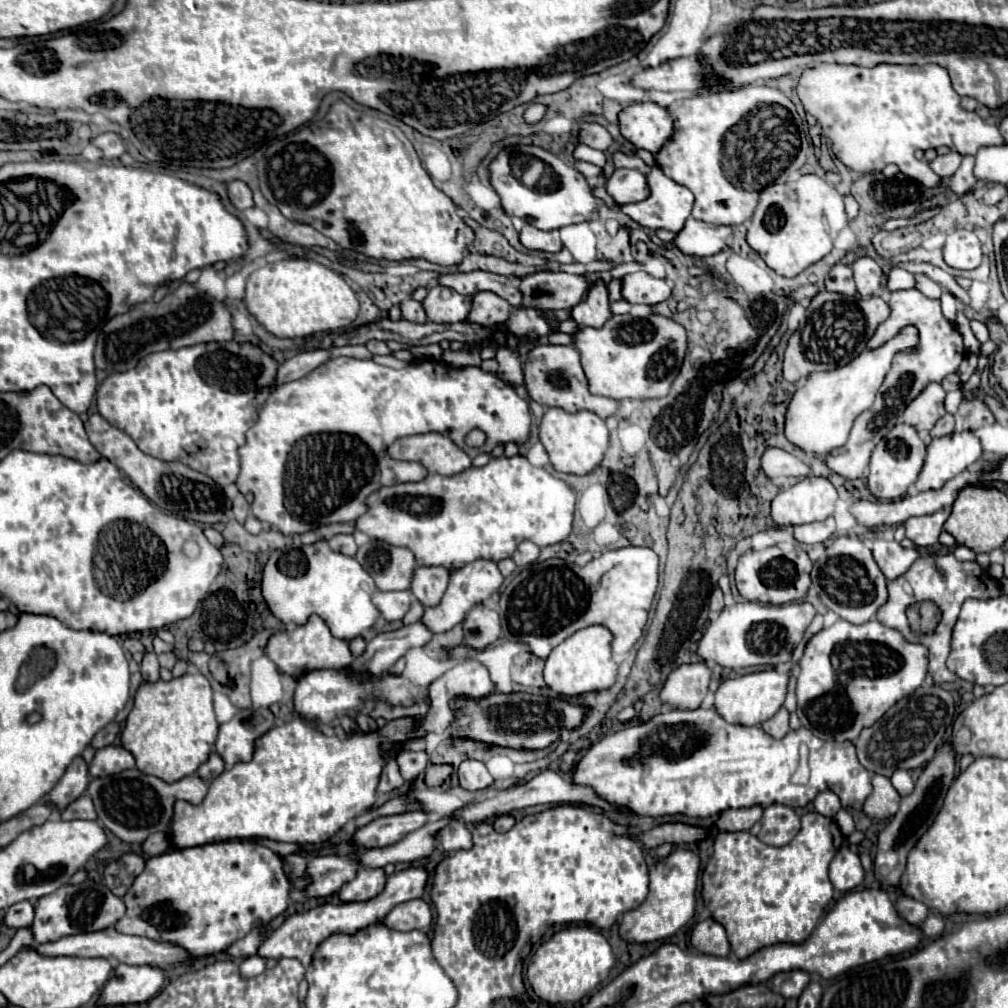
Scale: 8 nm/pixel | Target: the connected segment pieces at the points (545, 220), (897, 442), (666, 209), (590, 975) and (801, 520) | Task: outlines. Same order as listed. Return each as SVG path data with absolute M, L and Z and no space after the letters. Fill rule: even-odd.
M508 146L496 154L488 164L490 184L500 196L500 206L508 216L518 216L538 230L556 230L568 224L586 222L594 216L600 206L600 200L592 194L592 188L586 184L586 178L572 166L566 166L552 152L538 146ZM540 160L540 192L526 184L524 176L532 162Z
M896 424L874 448L870 458L870 474L868 474L868 488L876 498L896 500L906 496L906 490L918 478L926 458L926 444L918 438L916 430L908 424Z
M658 166L652 168L652 172L646 176L646 182L648 182L648 188L650 188L648 198L640 200L640 202L624 204L620 210L644 228L650 228L650 230L664 228L664 230L670 230L670 232L680 232L686 218L690 216L690 210L692 210L692 204L694 204L694 194L686 186L664 176L664 172Z
M570 926L556 932L550 940L540 944L528 962L528 982L536 996L550 1004L580 1002L594 990L610 972L614 952L608 940L592 926Z
M808 476L778 492L778 496L772 500L772 520L782 528L826 520L832 516L836 500L838 492L828 478Z

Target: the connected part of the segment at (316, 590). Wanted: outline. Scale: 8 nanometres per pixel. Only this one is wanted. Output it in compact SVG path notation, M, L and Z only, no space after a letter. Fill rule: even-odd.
M326 540L310 546L274 550L262 572L262 596L270 612L284 624L306 624L312 614L328 622L334 636L352 640L372 628L378 610L372 604L372 576L350 556L334 552Z

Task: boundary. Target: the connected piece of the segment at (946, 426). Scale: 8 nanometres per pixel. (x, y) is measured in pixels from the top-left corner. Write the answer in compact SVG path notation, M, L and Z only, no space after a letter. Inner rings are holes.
M946 414L946 416L942 416L938 422L936 422L936 426L930 430L930 436L932 438L940 438L940 436L948 436L948 434L952 434L954 432L954 416L952 414Z

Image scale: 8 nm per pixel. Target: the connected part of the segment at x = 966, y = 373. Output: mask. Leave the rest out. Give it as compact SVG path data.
M974 354L966 355L966 358L960 364L957 374L962 383L966 382L970 376L976 371L978 366L978 356Z

